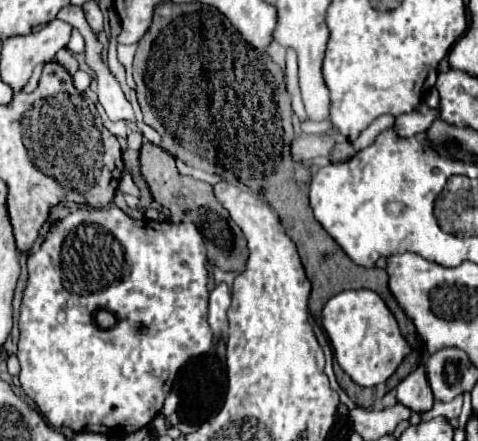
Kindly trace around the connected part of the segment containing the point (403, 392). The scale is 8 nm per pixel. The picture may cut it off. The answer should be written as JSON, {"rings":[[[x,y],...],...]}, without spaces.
{"rings":[[[422,365],[416,371],[412,371],[396,387],[396,399],[398,399],[398,403],[402,403],[404,407],[408,407],[416,413],[424,413],[424,411],[432,409],[434,395],[432,395],[432,389],[430,389],[428,381],[426,381]]]}

